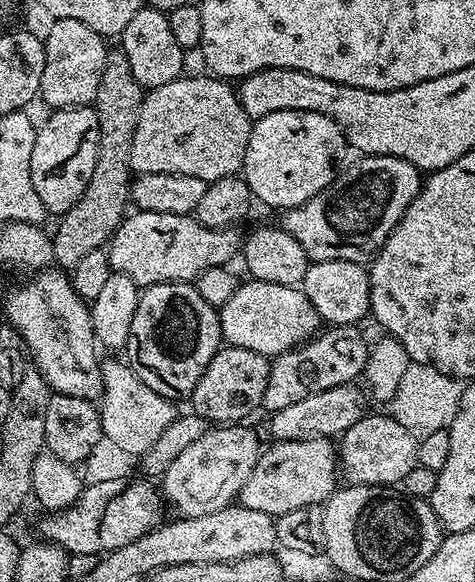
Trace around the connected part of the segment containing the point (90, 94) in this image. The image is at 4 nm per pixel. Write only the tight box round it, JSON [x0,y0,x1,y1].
[39,18,109,110]

